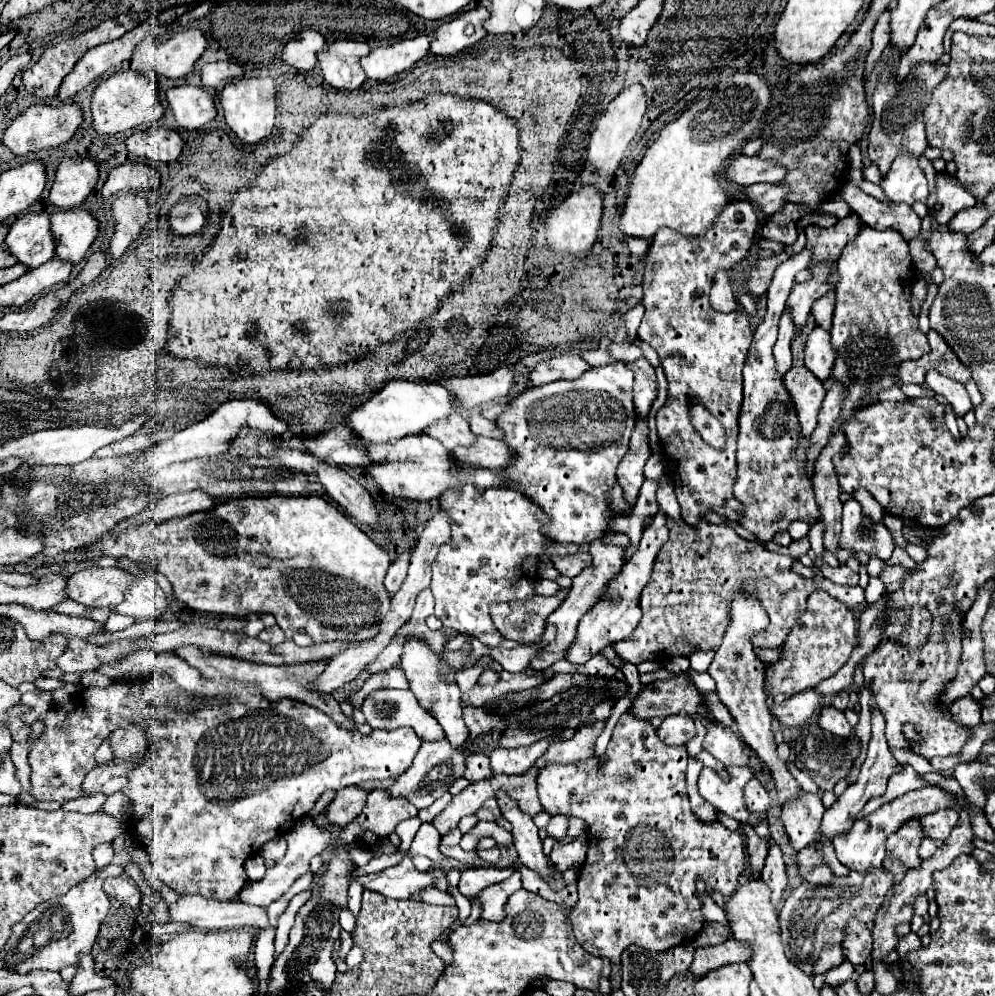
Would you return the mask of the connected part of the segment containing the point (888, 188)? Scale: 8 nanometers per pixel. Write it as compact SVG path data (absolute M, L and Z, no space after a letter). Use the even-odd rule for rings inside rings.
M901 153L893 161L881 187L886 197L894 203L925 202L929 196L928 181L918 165L918 158Z

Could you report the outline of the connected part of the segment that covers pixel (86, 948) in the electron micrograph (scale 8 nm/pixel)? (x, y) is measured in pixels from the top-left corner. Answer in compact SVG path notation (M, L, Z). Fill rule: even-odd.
M108 865L100 875L92 875L88 877L86 881L74 885L66 895L54 899L50 903L50 907L60 907L64 913L66 913L66 921L70 923L70 933L62 939L56 939L56 941L50 941L46 947L42 949L36 949L36 953L28 959L24 959L22 963L10 963L8 969L10 971L16 971L20 975L26 975L28 971L34 971L34 969L46 969L46 971L62 971L64 967L68 965L78 965L80 963L80 955L88 955L92 951L92 945L98 937L98 931L100 931L100 923L104 921L108 909L110 909L110 899L106 897L106 893L102 891L102 881L110 875L120 875L124 869L120 865Z

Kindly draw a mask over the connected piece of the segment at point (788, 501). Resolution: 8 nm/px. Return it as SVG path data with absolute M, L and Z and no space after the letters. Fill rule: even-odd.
M802 249L784 261L768 287L766 299L768 309L762 323L754 331L754 341L744 363L744 403L740 411L740 433L738 433L738 479L734 483L734 499L742 503L740 525L750 531L758 541L766 543L778 531L786 531L788 525L796 519L806 523L818 521L818 505L814 499L812 483L804 475L806 467L806 449L808 439L800 437L800 427L796 421L796 411L792 397L788 395L782 379L776 373L776 363L772 347L778 335L778 321L784 311L786 299L794 285L798 271L808 267L812 259L810 249ZM800 441L800 449L792 455L792 445Z

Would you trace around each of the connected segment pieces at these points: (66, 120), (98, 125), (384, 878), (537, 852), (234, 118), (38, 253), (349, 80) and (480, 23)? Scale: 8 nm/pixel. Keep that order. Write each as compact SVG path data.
M36 103L30 105L24 113L20 113L14 123L6 129L4 133L4 143L10 147L14 155L26 155L26 153L36 153L40 149L48 147L58 147L66 141L72 139L76 129L82 123L82 107L76 103L60 103L60 105L46 105L46 103Z
M120 71L112 77L108 77L106 81L102 81L94 95L92 95L92 119L94 119L94 129L98 133L120 133L120 131L130 131L142 125L150 125L154 121L158 121L164 115L164 107L160 103L158 97L158 85L138 73L138 71Z
M408 855L394 867L360 877L360 885L364 889L378 892L392 899L408 899L412 893L432 883L434 883L434 875L418 871Z
M498 789L496 801L502 811L502 817L512 823L512 837L520 863L536 873L552 873L552 867L548 865L548 859L542 853L542 841L538 837L538 827L534 825L532 817L524 815L520 807L516 807L516 801L510 799L506 791Z
M252 77L252 79L240 79L236 83L230 83L220 93L220 103L224 109L224 119L230 127L230 131L240 139L244 145L254 145L268 137L274 127L274 115L276 115L276 85L270 77Z
M26 213L18 217L6 235L6 249L28 269L40 267L56 253L50 231L50 213Z
M340 39L318 53L318 63L324 79L334 89L358 89L366 81L360 59L370 53L368 43Z
M476 7L440 25L434 31L434 41L430 45L430 51L434 55L456 55L472 47L474 43L486 37L484 19L488 19L488 15L490 13L486 7Z

